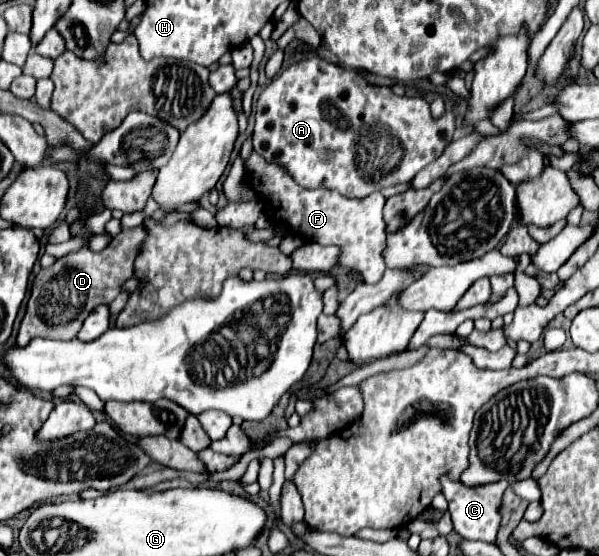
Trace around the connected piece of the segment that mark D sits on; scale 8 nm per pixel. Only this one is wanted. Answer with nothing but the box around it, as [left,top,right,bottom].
[17,225,147,345]

